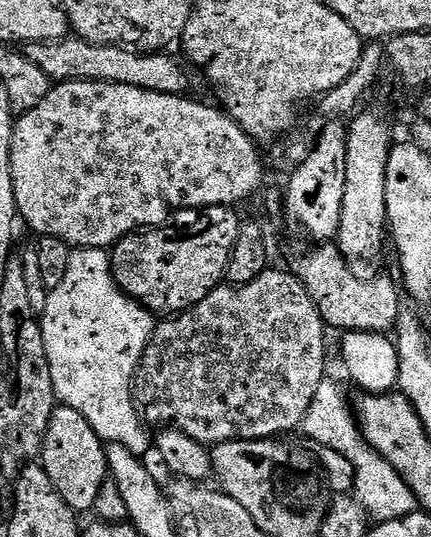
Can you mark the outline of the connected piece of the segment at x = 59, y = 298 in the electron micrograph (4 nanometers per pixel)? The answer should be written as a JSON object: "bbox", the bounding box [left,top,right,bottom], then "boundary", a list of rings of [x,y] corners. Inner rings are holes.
{"bbox":[40,247,156,457],"boundary":[[[84,247],[75,250],[70,257],[68,265],[68,273],[64,277],[64,281],[60,281],[60,285],[56,285],[56,289],[49,292],[46,296],[46,312],[41,315],[40,322],[42,324],[42,336],[44,337],[44,349],[48,357],[48,369],[52,369],[52,385],[54,386],[55,400],[61,406],[76,409],[76,413],[81,413],[84,421],[88,421],[88,425],[92,425],[92,429],[96,429],[96,433],[102,438],[103,444],[115,443],[116,445],[124,445],[124,449],[128,449],[134,455],[139,457],[145,456],[145,451],[152,447],[152,435],[149,435],[147,424],[144,422],[139,408],[136,406],[134,397],[134,374],[138,372],[138,366],[142,360],[142,354],[148,344],[150,338],[154,336],[156,319],[151,312],[147,311],[142,304],[137,303],[130,296],[125,295],[114,279],[114,270],[110,268],[110,257],[105,250],[96,247]]]}

